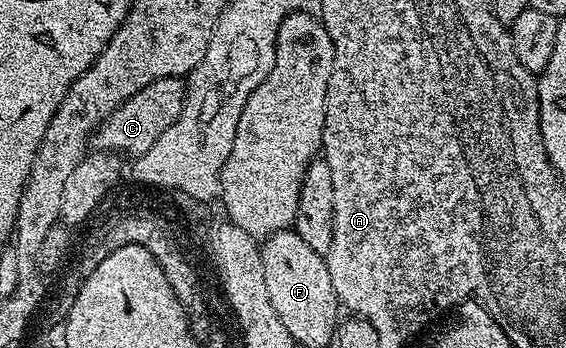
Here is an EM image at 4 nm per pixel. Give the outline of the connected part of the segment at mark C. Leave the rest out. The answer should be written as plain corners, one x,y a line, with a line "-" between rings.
165,77
154,80
125,100
108,119
101,122
91,134
91,148
97,152
116,152
128,157
142,157
156,143
164,131
179,118
182,101
186,94
186,83
181,77

